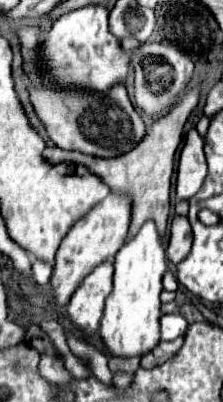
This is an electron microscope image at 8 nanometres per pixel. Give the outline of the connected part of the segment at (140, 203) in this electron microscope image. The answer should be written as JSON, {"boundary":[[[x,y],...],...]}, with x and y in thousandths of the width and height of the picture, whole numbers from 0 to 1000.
{"boundary":[[[861,216],[825,231],[825,241],[735,286],[709,286],[691,296],[691,306],[664,316],[655,336],[637,341],[637,351],[502,396],[457,396],[457,391],[413,391],[359,376],[287,376],[287,371],[251,371],[251,361],[215,366],[197,376],[197,391],[224,405],[359,405],[386,410],[422,435],[439,435],[457,450],[475,450],[475,460],[511,475],[574,475],[592,490],[592,555],[583,555],[583,580],[574,595],[592,590],[592,580],[610,580],[637,565],[637,550],[655,545],[691,545],[709,560],[709,575],[735,580],[744,575],[744,555],[753,555],[753,530],[762,530],[762,445],[780,430],[780,386],[798,361],[816,356],[816,331],[825,331],[825,306],[843,301],[861,271],[888,261],[897,246],[897,216]]]}

